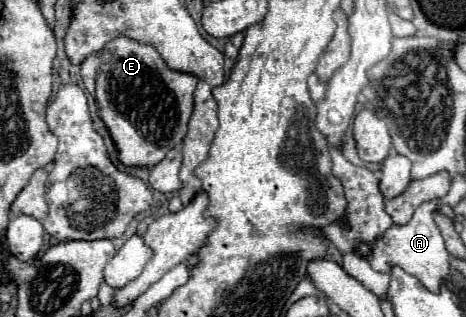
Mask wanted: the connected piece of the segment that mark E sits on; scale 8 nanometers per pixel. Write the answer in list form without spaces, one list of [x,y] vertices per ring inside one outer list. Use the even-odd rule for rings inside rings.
[[[116,37],[102,51],[92,53],[80,63],[80,75],[86,89],[98,103],[98,113],[112,133],[112,139],[120,151],[120,161],[124,165],[154,167],[172,147],[182,143],[188,129],[188,119],[192,115],[192,93],[196,89],[198,77],[170,69],[152,45],[140,45],[128,37]]]

